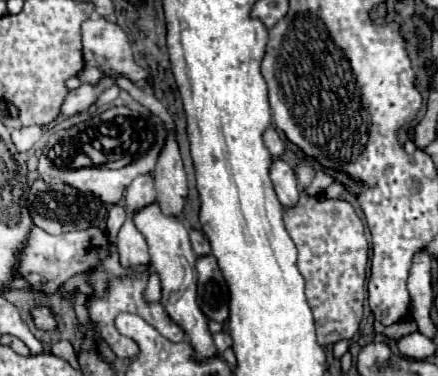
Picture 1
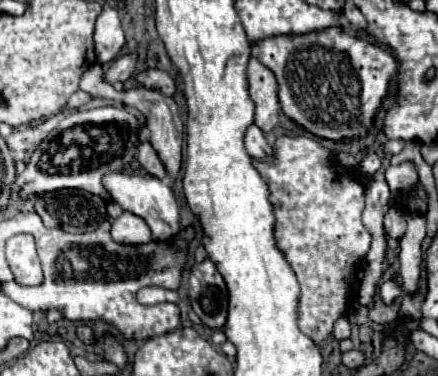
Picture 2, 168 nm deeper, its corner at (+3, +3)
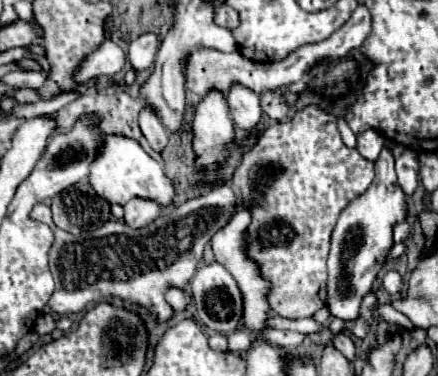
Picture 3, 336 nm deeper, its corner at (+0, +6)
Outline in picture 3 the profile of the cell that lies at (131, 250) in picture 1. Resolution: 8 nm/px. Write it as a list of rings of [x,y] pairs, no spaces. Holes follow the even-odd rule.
[[[131,198],[123,208],[125,208],[125,222],[135,228],[147,226],[147,222],[153,222],[161,214],[159,204],[149,198]]]

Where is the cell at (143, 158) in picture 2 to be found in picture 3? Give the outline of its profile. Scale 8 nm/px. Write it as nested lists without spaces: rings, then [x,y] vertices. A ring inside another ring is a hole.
[[[143,106],[141,108],[141,112],[139,112],[139,126],[141,126],[141,132],[145,134],[145,138],[149,140],[149,144],[153,146],[153,150],[161,152],[167,146],[169,130],[163,126],[159,114],[151,106]]]

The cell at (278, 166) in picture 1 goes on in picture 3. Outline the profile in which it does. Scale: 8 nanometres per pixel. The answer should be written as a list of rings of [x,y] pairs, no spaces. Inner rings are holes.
[[[233,84],[229,92],[225,94],[229,110],[233,114],[233,122],[243,128],[245,132],[251,132],[259,126],[261,118],[261,106],[259,106],[259,94],[241,86]]]

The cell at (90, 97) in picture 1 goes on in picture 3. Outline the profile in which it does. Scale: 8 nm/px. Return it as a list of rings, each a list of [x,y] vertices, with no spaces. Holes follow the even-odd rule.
[[[147,32],[147,34],[141,34],[139,38],[135,38],[129,44],[129,62],[131,62],[133,70],[149,68],[153,64],[153,58],[155,58],[157,50],[159,50],[157,34]]]

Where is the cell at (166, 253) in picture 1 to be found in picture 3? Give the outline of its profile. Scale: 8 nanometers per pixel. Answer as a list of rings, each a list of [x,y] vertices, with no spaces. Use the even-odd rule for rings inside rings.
[[[105,134],[97,150],[95,160],[89,166],[89,184],[93,190],[111,204],[125,204],[129,198],[155,198],[159,204],[169,204],[175,196],[173,184],[163,172],[163,166],[155,162],[137,140],[117,134]]]

